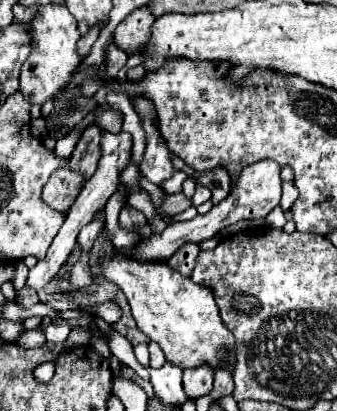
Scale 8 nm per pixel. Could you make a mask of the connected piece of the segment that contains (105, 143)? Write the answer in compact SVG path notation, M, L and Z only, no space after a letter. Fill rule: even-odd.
M105 131L103 137L101 137L101 147L103 147L103 155L101 155L101 159L99 159L99 167L97 167L95 175L93 175L91 179L87 179L87 183L83 185L83 191L81 191L81 195L77 197L75 205L71 207L69 215L65 217L65 223L63 223L63 227L59 229L57 237L53 239L53 243L51 243L51 247L49 247L49 251L47 251L47 257L41 259L41 261L29 271L27 289L39 291L39 289L43 289L43 287L51 281L51 277L55 277L55 275L59 273L61 265L67 261L69 253L73 251L73 247L75 247L75 243L77 243L79 231L81 231L87 223L91 223L91 221L95 219L95 215L99 215L99 213L105 209L105 203L107 203L109 197L117 191L117 187L119 187L119 183L121 183L121 181L119 181L119 175L121 175L121 171L123 171L123 169L129 165L129 161L131 161L133 137L131 137L129 133L125 133L125 131L121 131L121 133L117 133L117 135Z

